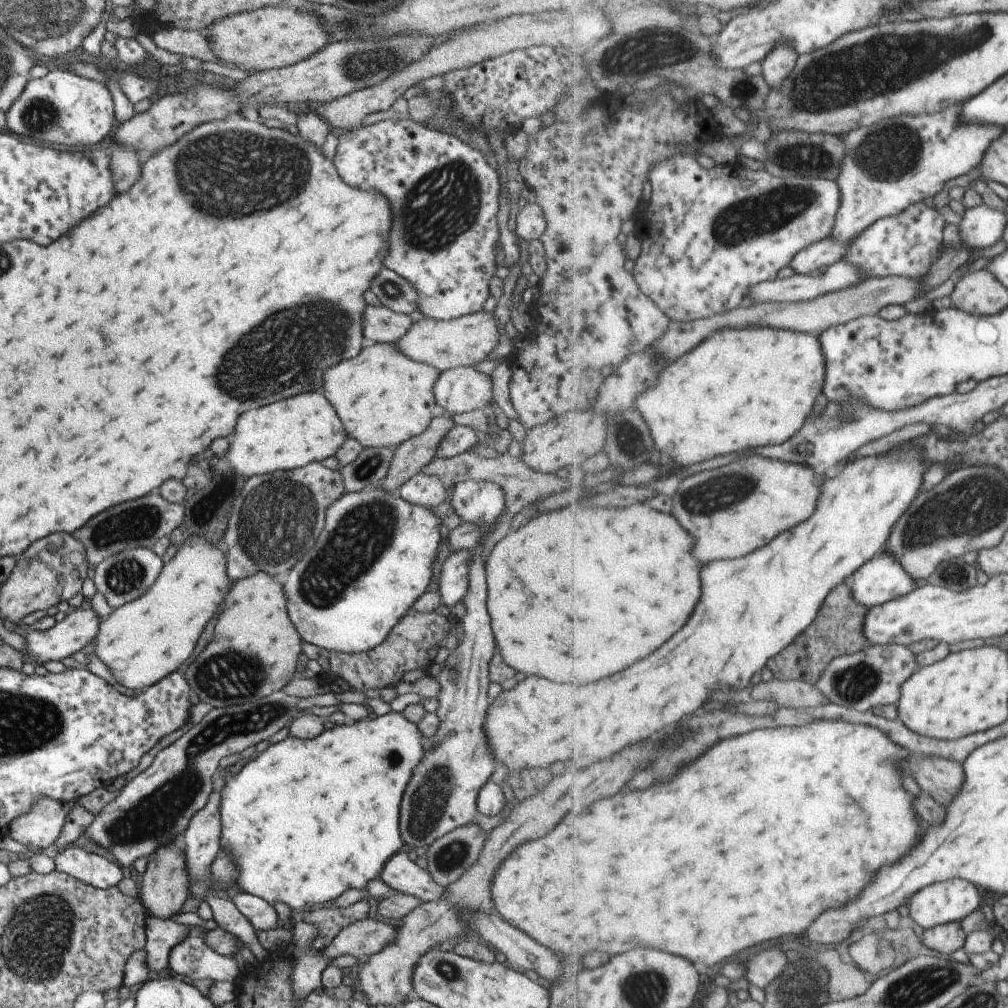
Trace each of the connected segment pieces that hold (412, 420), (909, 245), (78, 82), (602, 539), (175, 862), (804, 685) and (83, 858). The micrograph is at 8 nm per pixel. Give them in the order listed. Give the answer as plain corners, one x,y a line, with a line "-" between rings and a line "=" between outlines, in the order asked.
391,342
364,343
357,356
325,368
321,392
341,420
347,439
357,440
363,450
395,448
420,434
433,419
436,404
431,386
439,372
405,358
=
925,203
914,204
897,216
885,217
873,223
865,232
862,232
859,237
853,240
852,248
845,259
855,265
858,271
863,271
867,278
901,275
910,276
917,280
922,279
929,272
931,264
940,256
945,224
946,220
937,210
933,210
=
51,66
42,78
31,78
13,100
5,112
5,131
39,144
87,149
107,141
113,121
113,100
105,85
=
591,494
582,506
591,508
561,508
561,510
545,511
534,516
525,526
515,531
509,531
496,542
484,564
486,610
490,618
490,630
497,654
507,666
523,674
539,674
553,682
567,682
567,684
591,684
605,676
617,674
631,664
651,656
659,650
675,632
679,632
687,620
691,618
695,606
701,598
701,562
693,556
695,536
691,536
685,527
671,512
660,512
643,502
623,507
599,505
=
169,842
165,846
160,845
147,859
138,899
144,911
149,912
149,914
146,914
147,917
167,920
180,912
185,898
187,898
188,892
192,888
190,880
187,880
183,853
175,846
174,842
=
773,678
751,686
751,700
769,700
778,708
807,709
830,703
829,697
815,684
800,679
781,681
=
61,848
53,858
55,871
67,874
91,888
116,887
123,877
122,868
102,856
84,852
80,848

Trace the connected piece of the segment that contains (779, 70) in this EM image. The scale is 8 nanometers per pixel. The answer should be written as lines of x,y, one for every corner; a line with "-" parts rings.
791,46
777,47
761,62
763,71
771,90
779,91
793,72
798,61
797,51

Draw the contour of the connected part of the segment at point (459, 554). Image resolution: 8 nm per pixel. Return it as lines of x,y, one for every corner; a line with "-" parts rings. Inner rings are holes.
471,549
452,552
441,564
441,570
435,573
437,576
440,601
449,608
453,607
465,595
467,580
469,580
469,560

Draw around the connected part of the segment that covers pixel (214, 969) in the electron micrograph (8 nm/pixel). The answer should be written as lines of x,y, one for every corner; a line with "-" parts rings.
189,926
185,940
175,944
165,960
166,969
191,980
211,980
235,983
237,964
226,955
213,952
205,942
206,929

